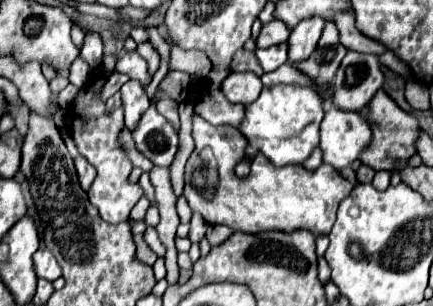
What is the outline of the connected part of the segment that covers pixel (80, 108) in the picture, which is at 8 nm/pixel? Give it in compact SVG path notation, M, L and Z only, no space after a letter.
M93 73L91 81L79 89L77 97L73 99L73 105L69 105L69 109L65 111L65 123L71 131L71 137L79 149L79 153L95 167L97 177L93 181L93 185L89 187L89 201L99 209L99 215L103 221L107 223L121 223L129 219L131 209L135 207L135 203L141 199L143 189L139 183L129 183L129 173L133 169L129 157L125 155L121 141L119 141L119 133L125 129L123 123L123 107L117 107L113 111L107 111L105 103L99 101L99 93L105 85L105 75L101 73Z

